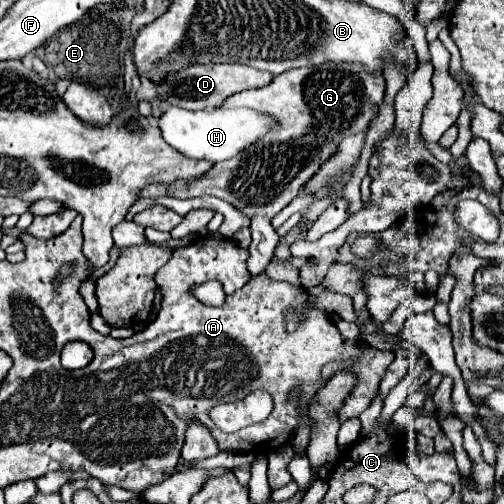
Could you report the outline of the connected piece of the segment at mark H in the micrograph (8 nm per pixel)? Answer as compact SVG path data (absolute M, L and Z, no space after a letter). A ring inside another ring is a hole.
M168 108L158 118L158 128L164 136L164 140L180 154L194 158L194 160L208 160L208 162L222 162L232 156L236 156L240 150L262 138L272 120L266 116L260 116L258 112L250 108L234 108L234 110L222 110L222 108L206 108L206 110L184 110L184 108Z

